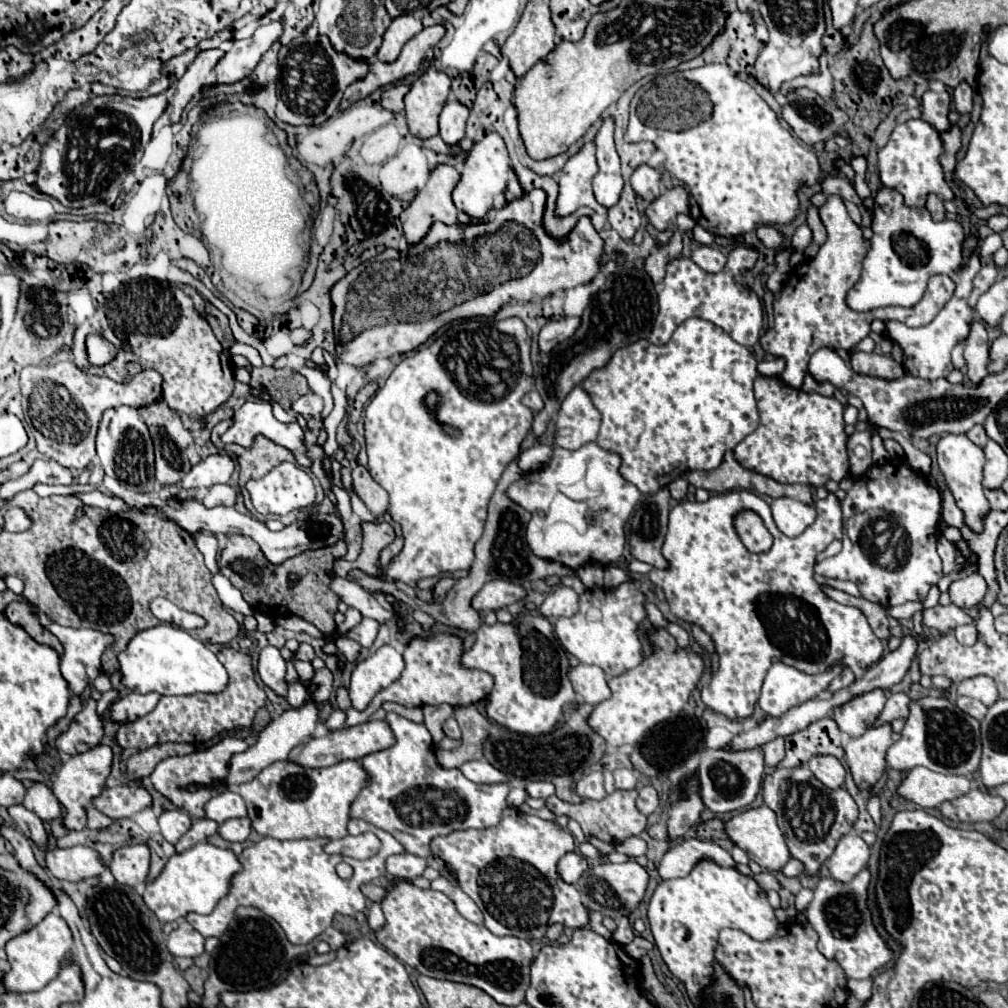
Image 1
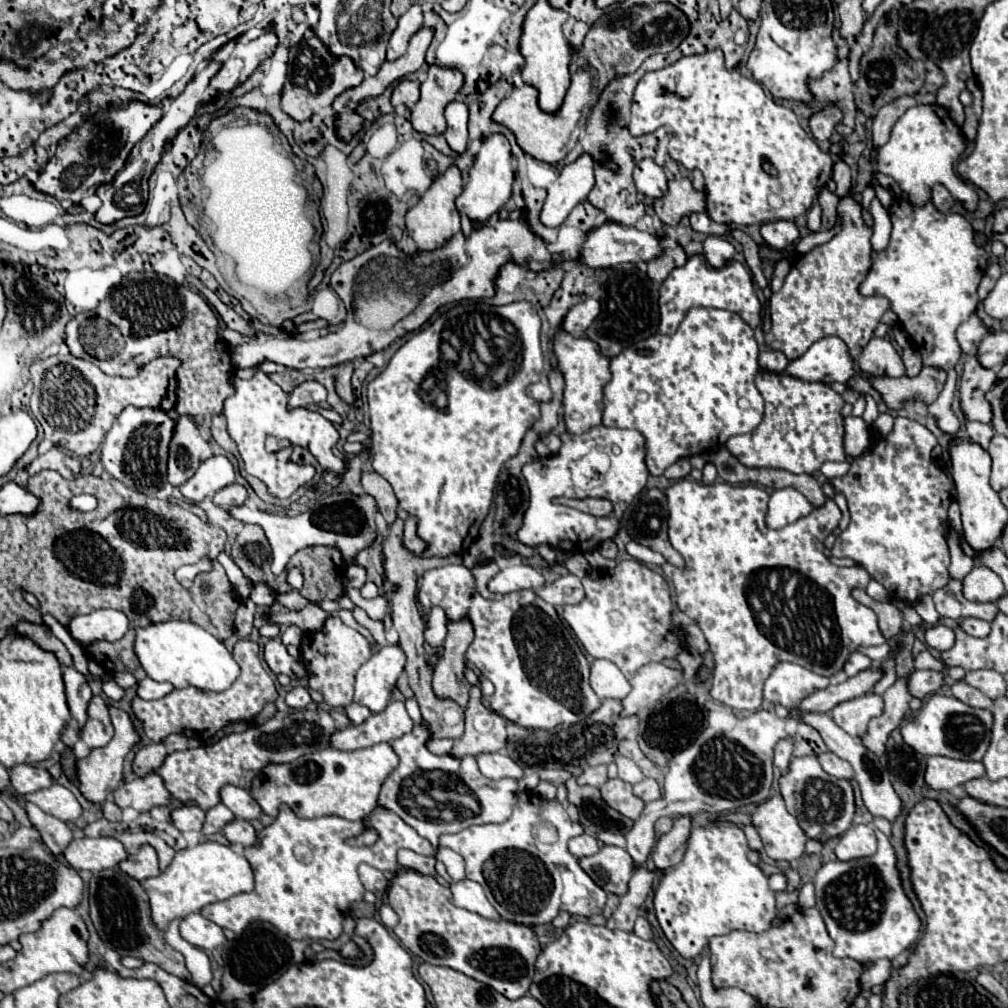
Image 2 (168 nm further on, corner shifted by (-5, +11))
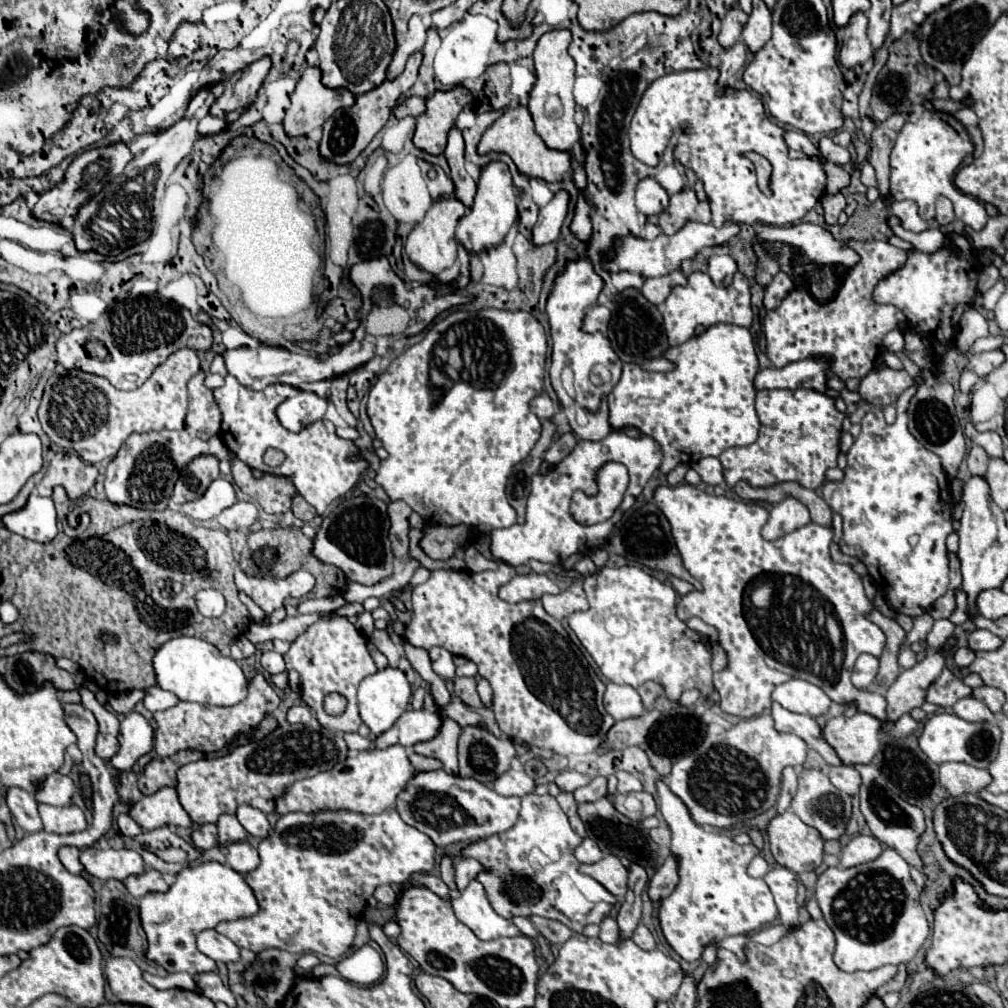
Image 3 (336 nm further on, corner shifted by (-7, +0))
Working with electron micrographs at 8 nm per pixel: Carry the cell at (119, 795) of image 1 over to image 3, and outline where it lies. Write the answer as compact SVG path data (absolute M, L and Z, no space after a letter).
M162 787L154 795L142 797L132 805L130 815L142 829L156 829L162 825L192 827L192 819L180 805L178 793L172 787Z

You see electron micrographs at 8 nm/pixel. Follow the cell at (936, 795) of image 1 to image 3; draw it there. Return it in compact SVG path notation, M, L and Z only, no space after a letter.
M944 763L940 765L940 783L952 795L978 793L992 781L992 775L986 769L972 767L968 763Z

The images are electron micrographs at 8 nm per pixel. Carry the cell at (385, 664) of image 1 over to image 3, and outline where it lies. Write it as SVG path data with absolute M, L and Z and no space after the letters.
M384 669L366 679L358 687L360 717L372 735L388 731L406 711L412 697L410 683L400 669Z

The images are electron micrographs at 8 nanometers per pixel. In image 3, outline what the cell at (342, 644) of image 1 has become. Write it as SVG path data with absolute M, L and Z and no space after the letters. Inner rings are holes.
M322 617L316 623L312 623L300 637L296 637L292 641L288 653L284 653L284 661L286 661L286 671L278 673L278 675L270 675L270 681L276 687L284 689L288 671L296 669L302 677L302 701L310 709L314 709L318 723L324 727L330 727L334 731L342 731L342 733L358 731L358 727L362 723L362 719L358 715L358 701L356 701L358 683L368 675L366 671L370 671L370 675L378 671L368 653L368 639L362 631L358 631L346 617ZM332 691L340 691L348 699L348 707L346 707L344 715L330 717L324 713L322 701Z

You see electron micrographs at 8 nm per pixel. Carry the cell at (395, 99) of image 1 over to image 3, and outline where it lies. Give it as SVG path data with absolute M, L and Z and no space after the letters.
M408 97L406 101L402 101L396 109L394 109L394 115L396 119L402 119L406 115L422 115L426 111L426 105L424 105L424 99L422 97Z

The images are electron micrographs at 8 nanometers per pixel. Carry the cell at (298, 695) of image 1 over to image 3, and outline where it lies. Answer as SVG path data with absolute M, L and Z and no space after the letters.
M294 705L288 709L288 723L308 723L312 719L312 713L304 705Z

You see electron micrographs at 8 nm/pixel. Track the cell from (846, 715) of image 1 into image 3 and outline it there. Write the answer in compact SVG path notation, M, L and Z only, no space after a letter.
M854 713L852 717L840 715L826 721L826 725L822 727L822 737L836 751L842 765L858 765L858 763L866 765L872 761L872 757L880 749L880 721L864 713Z

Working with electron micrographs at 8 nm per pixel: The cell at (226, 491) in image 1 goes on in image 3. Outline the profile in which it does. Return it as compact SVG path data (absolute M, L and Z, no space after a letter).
M238 501L218 515L218 523L224 529L250 529L258 521L258 509L254 503Z

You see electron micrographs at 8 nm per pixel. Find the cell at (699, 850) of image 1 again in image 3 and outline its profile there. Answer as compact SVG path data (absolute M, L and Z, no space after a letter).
M606 917L602 923L600 923L600 941L604 943L618 943L618 927L616 927L616 921L612 917Z

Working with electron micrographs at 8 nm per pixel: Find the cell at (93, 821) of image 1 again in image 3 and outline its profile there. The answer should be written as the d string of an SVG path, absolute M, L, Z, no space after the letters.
M118 815L118 829L122 835L128 835L128 837L136 837L142 833L142 827L130 817L130 815Z

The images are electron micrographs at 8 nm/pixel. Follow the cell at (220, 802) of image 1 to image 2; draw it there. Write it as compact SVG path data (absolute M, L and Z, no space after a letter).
M228 784L220 790L220 798L222 798L222 804L226 808L230 808L236 818L256 820L262 814L262 810L258 808L258 802L250 796L250 792L246 788Z

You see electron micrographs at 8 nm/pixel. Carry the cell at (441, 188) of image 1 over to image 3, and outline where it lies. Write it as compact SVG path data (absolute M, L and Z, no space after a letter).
M454 197L436 201L428 209L426 217L408 235L408 241L406 241L406 247L404 247L408 259L416 267L424 269L430 275L438 275L440 271L452 267L454 261L456 261L456 249L458 249L458 243L456 243L456 235L454 233L456 233L456 225L458 225L460 217L464 213L466 213L466 207L458 199L454 199Z

